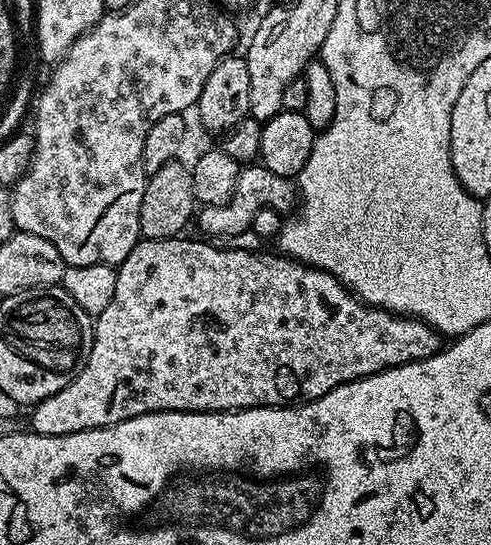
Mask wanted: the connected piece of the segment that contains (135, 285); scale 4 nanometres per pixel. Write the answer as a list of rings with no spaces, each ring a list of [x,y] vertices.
[[[182,236],[161,239],[160,241],[140,240],[139,244],[129,251],[129,255],[117,267],[117,288],[113,291],[113,299],[99,317],[94,318],[95,338],[89,351],[89,359],[85,367],[69,383],[69,387],[61,387],[57,395],[49,395],[41,403],[30,410],[30,432],[40,433],[46,437],[69,435],[86,429],[100,429],[121,423],[125,419],[133,419],[146,413],[164,413],[165,411],[181,411],[182,413],[230,413],[233,409],[262,409],[264,407],[283,407],[288,403],[315,401],[321,395],[333,391],[333,387],[341,387],[350,381],[379,373],[383,369],[392,369],[405,363],[420,361],[440,352],[440,334],[430,325],[420,321],[418,317],[405,317],[391,313],[388,309],[379,309],[376,305],[366,305],[351,290],[341,284],[336,277],[312,265],[303,265],[278,252],[263,253],[250,249],[218,249],[218,244],[207,239],[199,241],[183,241]]]

